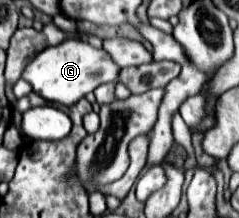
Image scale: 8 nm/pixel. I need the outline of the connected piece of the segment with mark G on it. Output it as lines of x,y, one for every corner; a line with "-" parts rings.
65,39
63,43
59,43
59,45
55,45
55,47
43,49
43,51
23,69
21,79
25,79
25,81
33,87
33,93
41,95
43,99
47,99
47,101
57,101
57,103
63,103
63,105
73,105
73,103
77,103
81,97
85,97
87,93
91,93
93,89
97,89
99,85
109,83
109,81
115,81
117,73
119,73
119,67
107,57
107,53
105,53
103,49
95,49
95,47
91,47
87,41
81,41
81,39

